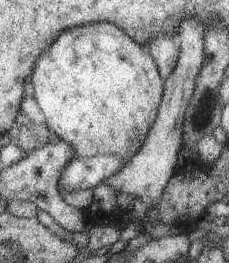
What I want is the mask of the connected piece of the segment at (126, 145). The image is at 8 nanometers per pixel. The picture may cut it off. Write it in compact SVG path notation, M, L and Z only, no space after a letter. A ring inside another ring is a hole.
M92 22L83 26L76 26L59 33L59 36L43 51L35 61L32 73L29 77L33 96L45 117L45 125L52 133L54 139L65 141L72 147L72 158L89 158L90 156L100 154L110 154L118 156L121 160L129 158L136 153L136 150L142 145L152 122L156 119L157 109L161 102L163 93L163 79L157 72L157 67L152 58L137 44L128 37L123 31L120 31L112 22Z

